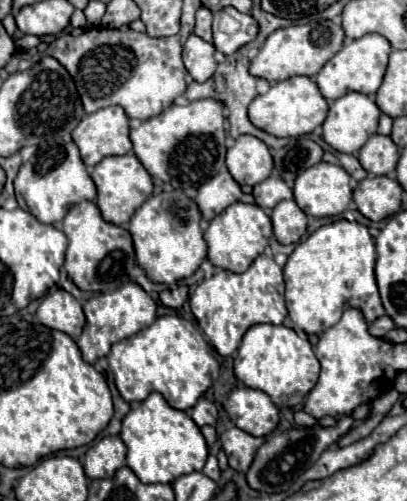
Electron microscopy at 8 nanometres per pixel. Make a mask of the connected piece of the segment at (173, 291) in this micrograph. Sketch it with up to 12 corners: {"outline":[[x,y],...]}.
{"outline":[[187,285],[159,293],[166,307],[179,309],[187,301]]}

